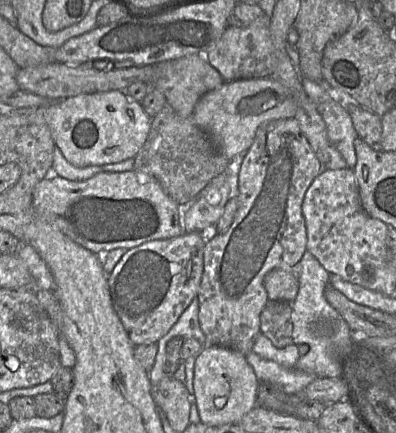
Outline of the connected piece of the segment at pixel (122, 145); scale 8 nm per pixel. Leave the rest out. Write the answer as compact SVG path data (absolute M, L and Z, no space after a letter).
M119 90L52 101L43 116L56 146L67 161L76 167L114 164L134 158L143 147L151 128L151 117L141 103L130 98L126 91Z

